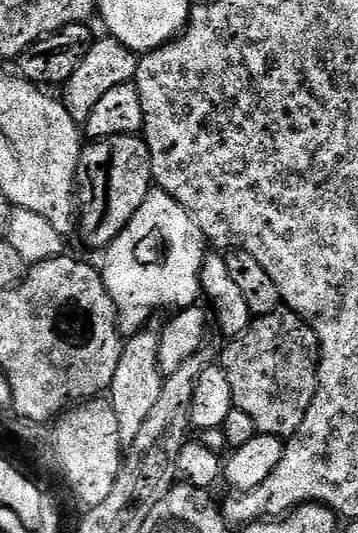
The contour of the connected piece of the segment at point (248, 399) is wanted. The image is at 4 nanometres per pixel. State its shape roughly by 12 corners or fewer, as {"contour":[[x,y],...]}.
{"contour":[[297,312],[227,343],[234,407],[293,436],[314,402],[320,343]]}

